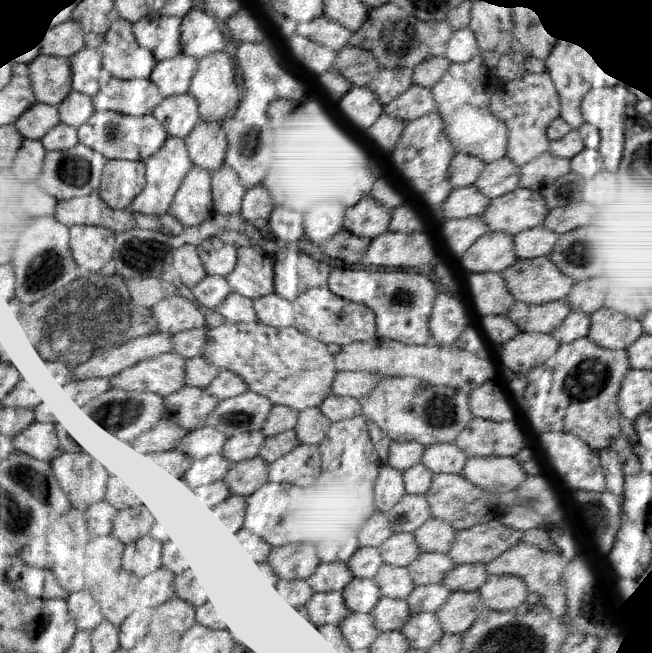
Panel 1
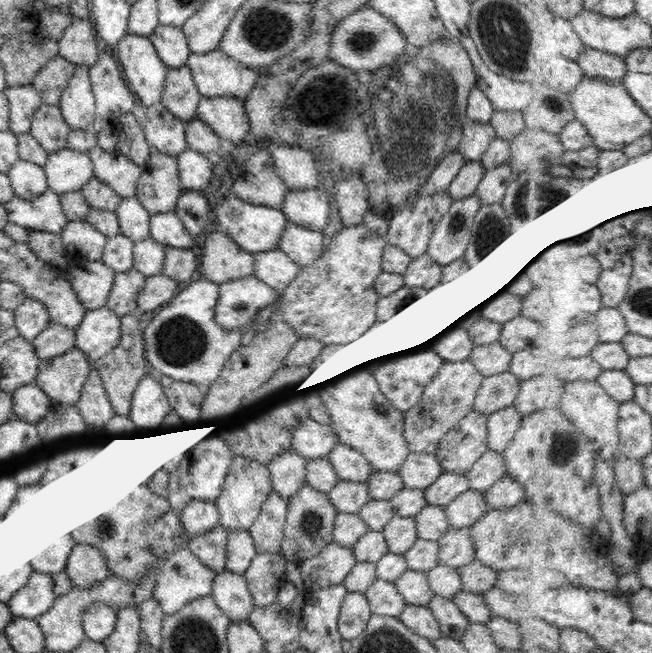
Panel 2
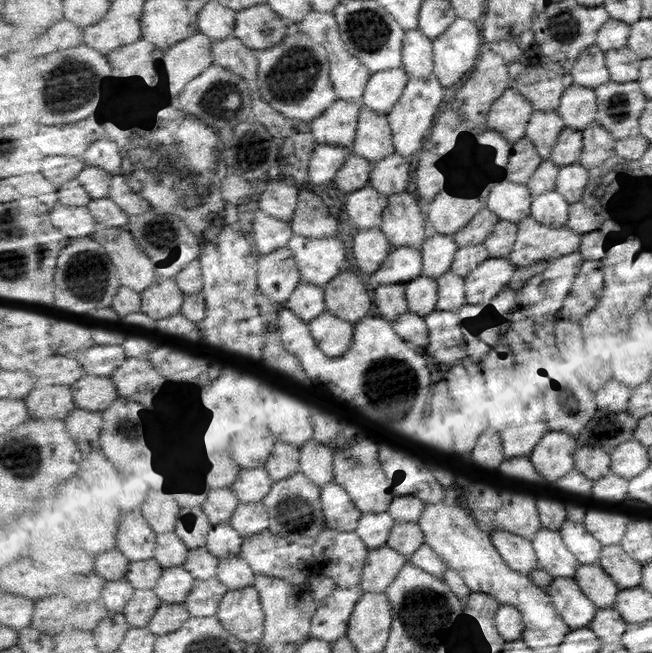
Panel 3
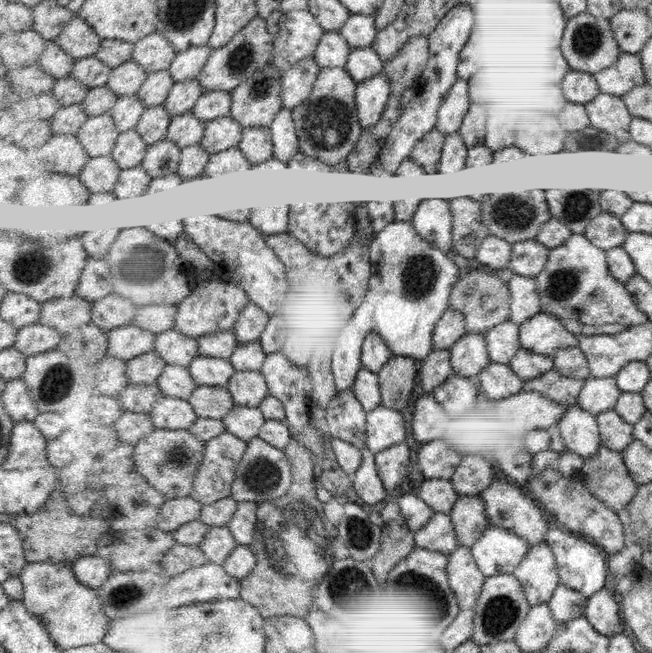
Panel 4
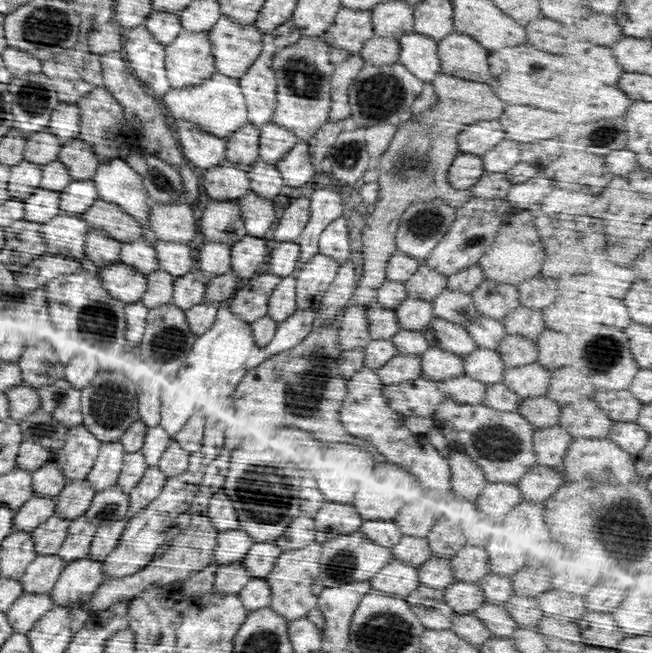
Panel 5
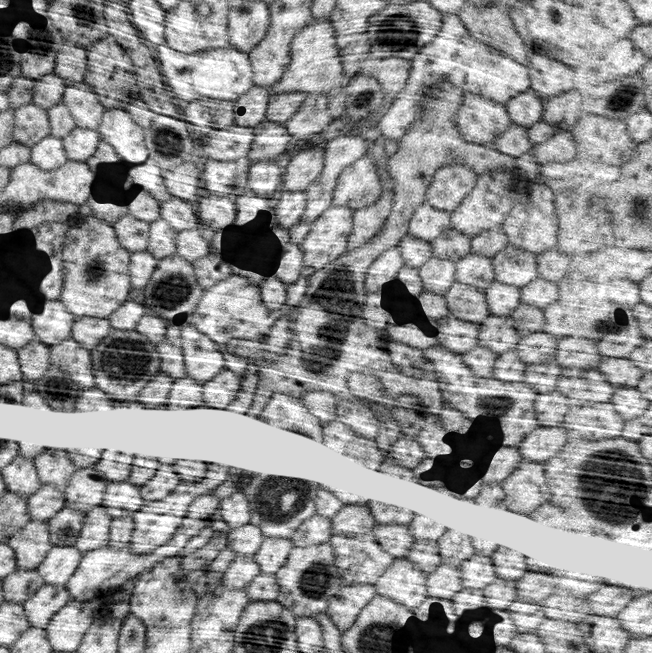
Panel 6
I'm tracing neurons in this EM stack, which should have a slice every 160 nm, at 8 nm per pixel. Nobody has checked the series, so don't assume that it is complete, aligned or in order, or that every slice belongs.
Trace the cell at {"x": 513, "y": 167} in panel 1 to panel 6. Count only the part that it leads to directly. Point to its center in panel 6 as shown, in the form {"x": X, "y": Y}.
{"x": 50, "y": 323}

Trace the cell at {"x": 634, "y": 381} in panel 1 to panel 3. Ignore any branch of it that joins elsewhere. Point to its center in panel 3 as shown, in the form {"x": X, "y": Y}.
{"x": 520, "y": 554}

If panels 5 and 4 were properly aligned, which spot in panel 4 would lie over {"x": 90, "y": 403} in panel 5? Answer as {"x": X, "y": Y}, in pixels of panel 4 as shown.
{"x": 536, "y": 209}

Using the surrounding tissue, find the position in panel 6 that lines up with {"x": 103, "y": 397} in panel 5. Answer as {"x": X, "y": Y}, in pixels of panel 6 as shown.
{"x": 113, "y": 354}

